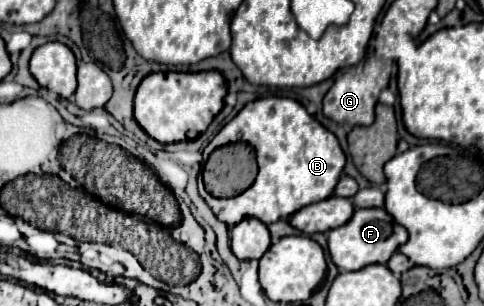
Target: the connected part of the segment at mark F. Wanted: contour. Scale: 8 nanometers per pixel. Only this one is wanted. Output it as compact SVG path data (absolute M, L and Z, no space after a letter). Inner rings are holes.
M362 208L362 210L356 210L352 220L348 220L344 226L330 230L328 252L340 272L352 272L368 264L386 264L390 256L406 240L408 240L406 228L400 226L384 208Z

